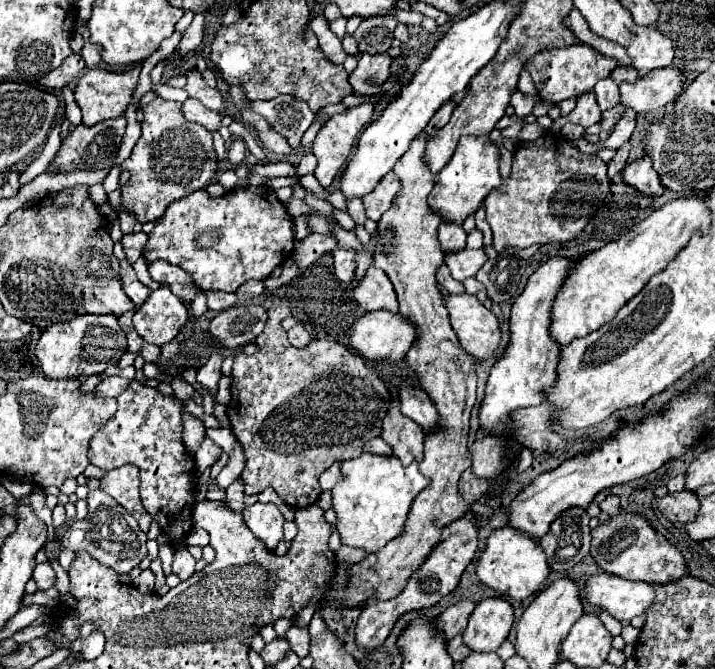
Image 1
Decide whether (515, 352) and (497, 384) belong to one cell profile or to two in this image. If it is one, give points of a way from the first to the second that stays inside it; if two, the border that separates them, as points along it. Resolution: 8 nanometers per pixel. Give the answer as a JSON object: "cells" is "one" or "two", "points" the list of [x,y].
{"cells":"one","points":[[508,382]]}

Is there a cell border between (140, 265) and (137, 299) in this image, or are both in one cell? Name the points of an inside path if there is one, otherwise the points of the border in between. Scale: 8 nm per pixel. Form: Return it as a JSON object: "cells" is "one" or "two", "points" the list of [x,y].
{"cells":"two","points":[[133,265],[139,281],[143,283],[143,285],[147,285],[147,287],[149,287],[151,291]]}

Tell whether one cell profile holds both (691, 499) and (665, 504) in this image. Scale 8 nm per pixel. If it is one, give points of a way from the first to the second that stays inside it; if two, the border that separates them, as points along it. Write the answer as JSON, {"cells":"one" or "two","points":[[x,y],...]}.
{"cells":"one","points":[[670,502]]}

